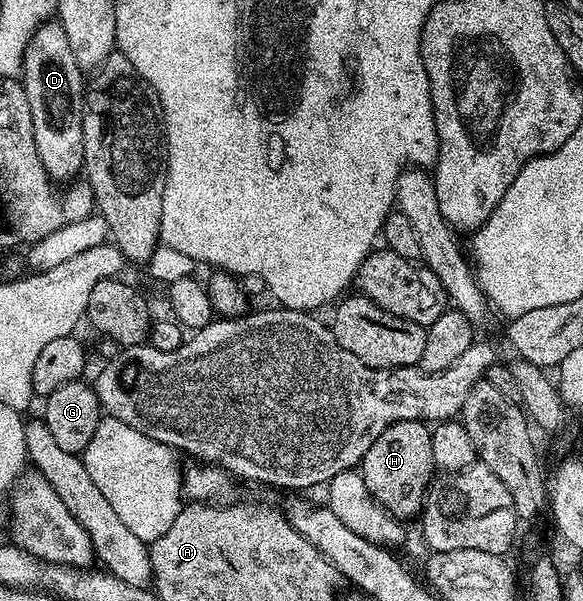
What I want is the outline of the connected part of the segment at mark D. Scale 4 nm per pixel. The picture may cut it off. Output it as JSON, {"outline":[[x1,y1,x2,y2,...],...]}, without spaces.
{"outline":[[46,21,33,34,25,50,21,66,25,96,30,102,32,120,35,121,35,149,50,179,73,181,82,174,85,166,83,153,83,72,71,53,67,33,60,22]]}

